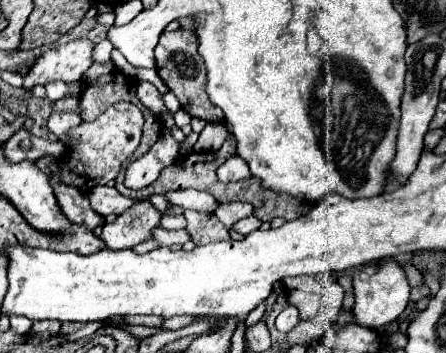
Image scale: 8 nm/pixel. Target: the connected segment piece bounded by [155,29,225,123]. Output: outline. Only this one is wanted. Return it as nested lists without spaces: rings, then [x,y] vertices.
[[[179,29],[179,31],[171,31],[171,33],[165,31],[161,35],[157,47],[155,47],[155,59],[157,59],[159,77],[175,93],[183,111],[187,111],[191,117],[203,119],[207,123],[223,123],[225,121],[223,111],[219,111],[219,107],[215,107],[209,101],[209,95],[205,91],[207,69],[205,69],[205,63],[203,63],[201,55],[197,53],[197,37],[195,37],[193,31],[187,31],[187,29]]]

